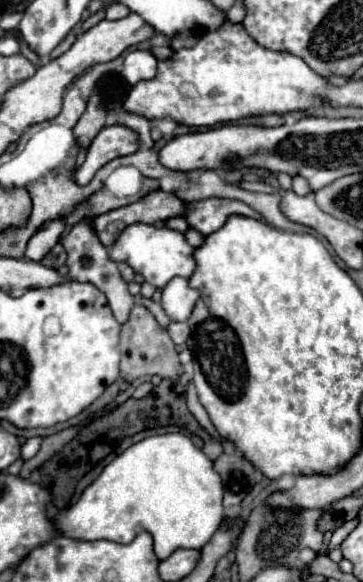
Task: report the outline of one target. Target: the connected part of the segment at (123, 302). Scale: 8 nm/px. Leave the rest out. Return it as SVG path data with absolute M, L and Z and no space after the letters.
M81 221L79 225L75 225L71 229L71 233L67 237L63 237L63 247L67 251L67 267L69 267L69 277L75 281L89 281L93 285L97 285L97 289L101 289L107 295L109 307L115 315L115 319L123 325L129 319L129 313L135 305L133 295L127 291L127 283L121 279L117 263L109 261L107 249L101 245L101 241L97 241L97 235L93 233L89 221Z

